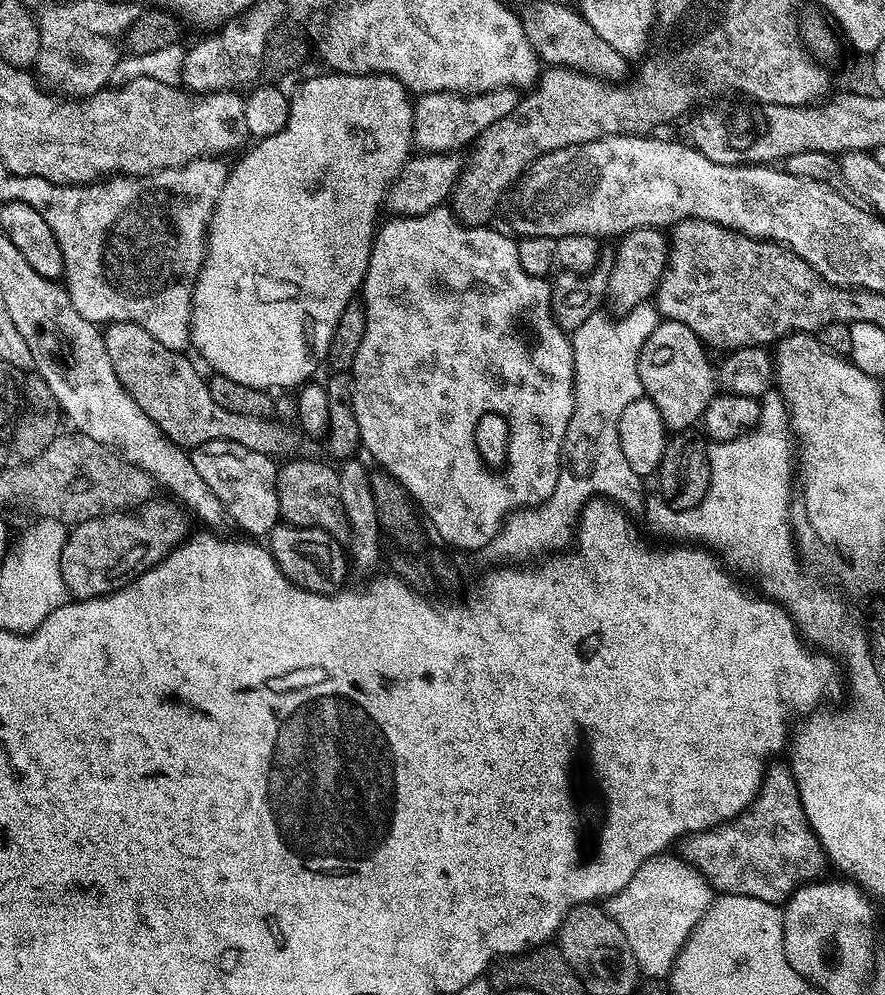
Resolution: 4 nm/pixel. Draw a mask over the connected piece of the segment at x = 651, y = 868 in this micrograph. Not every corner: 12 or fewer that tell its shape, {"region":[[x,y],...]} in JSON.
{"region":[[679,855],[606,900],[648,978],[671,973],[714,899]]}

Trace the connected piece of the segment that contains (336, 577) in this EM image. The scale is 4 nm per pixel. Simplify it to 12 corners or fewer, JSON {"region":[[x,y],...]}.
{"region":[[280,522],[266,547],[291,584],[322,596],[345,587],[345,545]]}

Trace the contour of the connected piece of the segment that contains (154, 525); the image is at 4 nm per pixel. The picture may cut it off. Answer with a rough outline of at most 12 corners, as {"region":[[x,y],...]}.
{"region":[[175,499],[90,518],[60,555],[76,600],[112,595],[184,544]]}

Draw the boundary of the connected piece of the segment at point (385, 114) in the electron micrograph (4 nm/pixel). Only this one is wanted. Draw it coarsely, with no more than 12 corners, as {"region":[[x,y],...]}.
{"region":[[312,74],[231,165],[192,291],[215,375],[307,385],[414,104]]}

